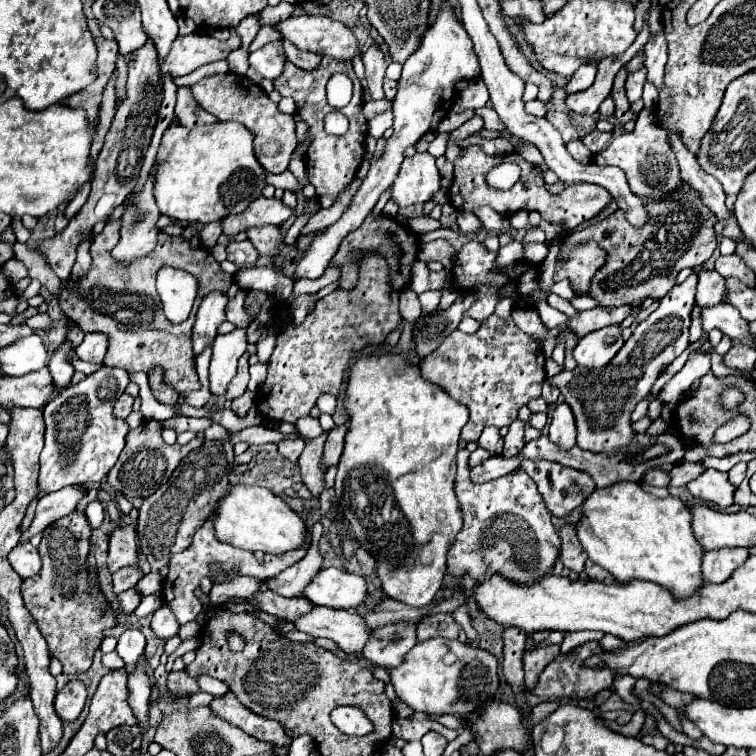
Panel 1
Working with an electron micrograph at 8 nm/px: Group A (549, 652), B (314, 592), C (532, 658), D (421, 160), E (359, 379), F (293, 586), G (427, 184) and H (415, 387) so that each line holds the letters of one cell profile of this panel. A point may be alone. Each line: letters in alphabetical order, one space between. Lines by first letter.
A C
B
D G
E H
F

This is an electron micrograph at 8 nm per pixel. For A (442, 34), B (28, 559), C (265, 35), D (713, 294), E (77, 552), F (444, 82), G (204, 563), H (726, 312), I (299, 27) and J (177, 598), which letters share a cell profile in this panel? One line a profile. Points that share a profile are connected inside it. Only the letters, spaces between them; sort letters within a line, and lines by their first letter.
A F
B
C
D
E
G J
H
I

